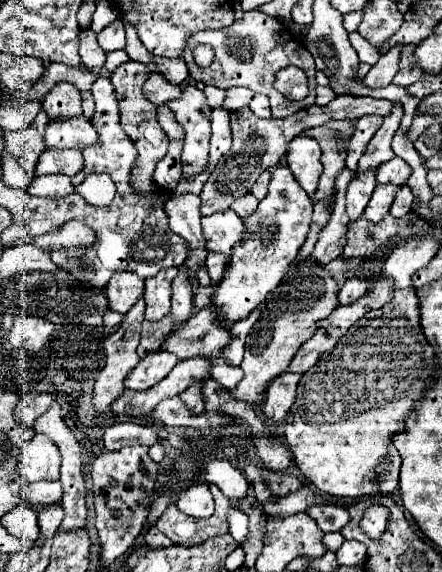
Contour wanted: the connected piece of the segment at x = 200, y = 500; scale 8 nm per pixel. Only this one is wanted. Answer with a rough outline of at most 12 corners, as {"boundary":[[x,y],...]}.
{"boundary":[[205,484],[181,490],[177,508],[193,518],[213,514]]}

